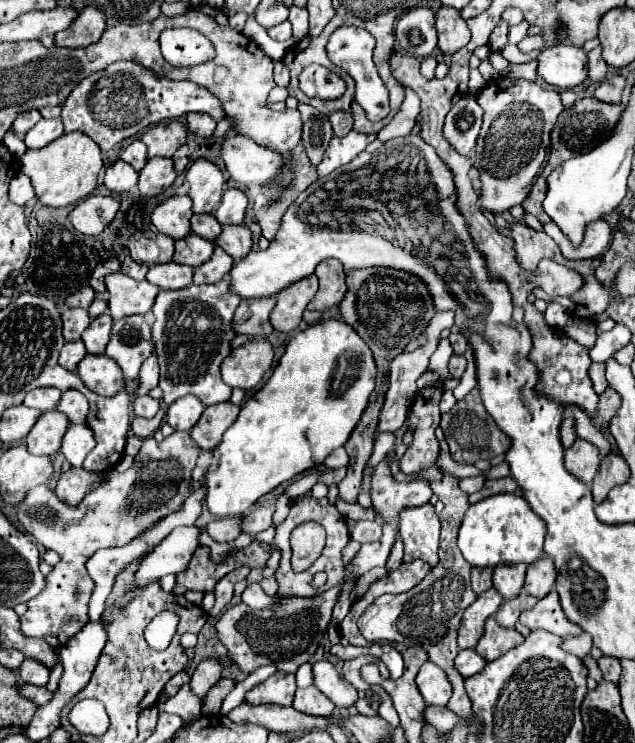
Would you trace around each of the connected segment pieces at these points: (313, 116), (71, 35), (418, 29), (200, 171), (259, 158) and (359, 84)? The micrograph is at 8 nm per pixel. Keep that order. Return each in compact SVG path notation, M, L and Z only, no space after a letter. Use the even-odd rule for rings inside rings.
M300 103L298 111L300 111L302 123L304 123L302 145L304 145L304 151L310 159L310 163L316 167L322 161L324 151L328 149L328 143L332 139L332 127L330 127L328 117L310 105Z
M90 5L78 13L74 23L66 31L56 33L54 45L82 49L82 47L88 47L90 43L96 43L102 37L104 29L106 29L104 13L94 5Z
M428 7L410 9L398 19L394 35L400 49L408 55L428 57L436 49L434 11Z
M196 159L186 169L186 181L190 183L190 199L194 201L194 213L212 213L222 201L224 177L222 171L208 159Z
M226 135L220 143L220 157L226 163L230 177L242 187L264 185L282 173L278 153L256 145L242 135Z
M340 27L332 33L328 45L326 45L330 61L334 61L338 67L348 71L352 79L356 81L356 101L362 105L362 109L368 113L370 121L380 121L384 119L390 109L388 109L388 89L382 81L382 77L376 71L376 65L372 61L372 51L374 51L374 37L366 33L364 29L358 27Z

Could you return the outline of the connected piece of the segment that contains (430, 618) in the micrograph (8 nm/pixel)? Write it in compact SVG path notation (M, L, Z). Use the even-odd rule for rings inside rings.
M440 471L442 479L440 481L428 481L434 495L444 503L444 509L440 511L440 523L442 523L442 533L440 533L440 563L428 573L426 581L418 583L414 589L398 595L382 595L378 597L358 619L358 629L364 635L366 641L390 641L390 643L402 643L402 645L412 645L412 647L422 647L428 655L430 661L442 667L452 683L452 697L448 701L448 709L454 709L456 715L460 717L470 717L472 715L472 705L464 689L464 677L456 671L454 667L454 657L458 655L458 645L456 645L456 633L458 633L458 623L462 619L464 609L474 601L474 591L470 587L470 563L462 557L460 549L456 547L456 535L460 529L460 521L470 507L468 495L460 491L458 487L458 477Z

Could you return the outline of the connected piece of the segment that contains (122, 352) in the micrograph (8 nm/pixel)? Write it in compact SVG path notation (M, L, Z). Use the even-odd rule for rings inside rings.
M128 315L114 321L106 355L118 361L126 379L136 379L140 365L150 357L150 325L142 315Z

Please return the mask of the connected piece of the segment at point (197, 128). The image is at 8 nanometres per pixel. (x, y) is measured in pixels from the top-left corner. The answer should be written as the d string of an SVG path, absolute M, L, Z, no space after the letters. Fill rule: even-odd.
M188 113L186 125L188 125L190 133L196 133L200 137L212 137L216 131L216 121L212 117L208 117L206 113Z

